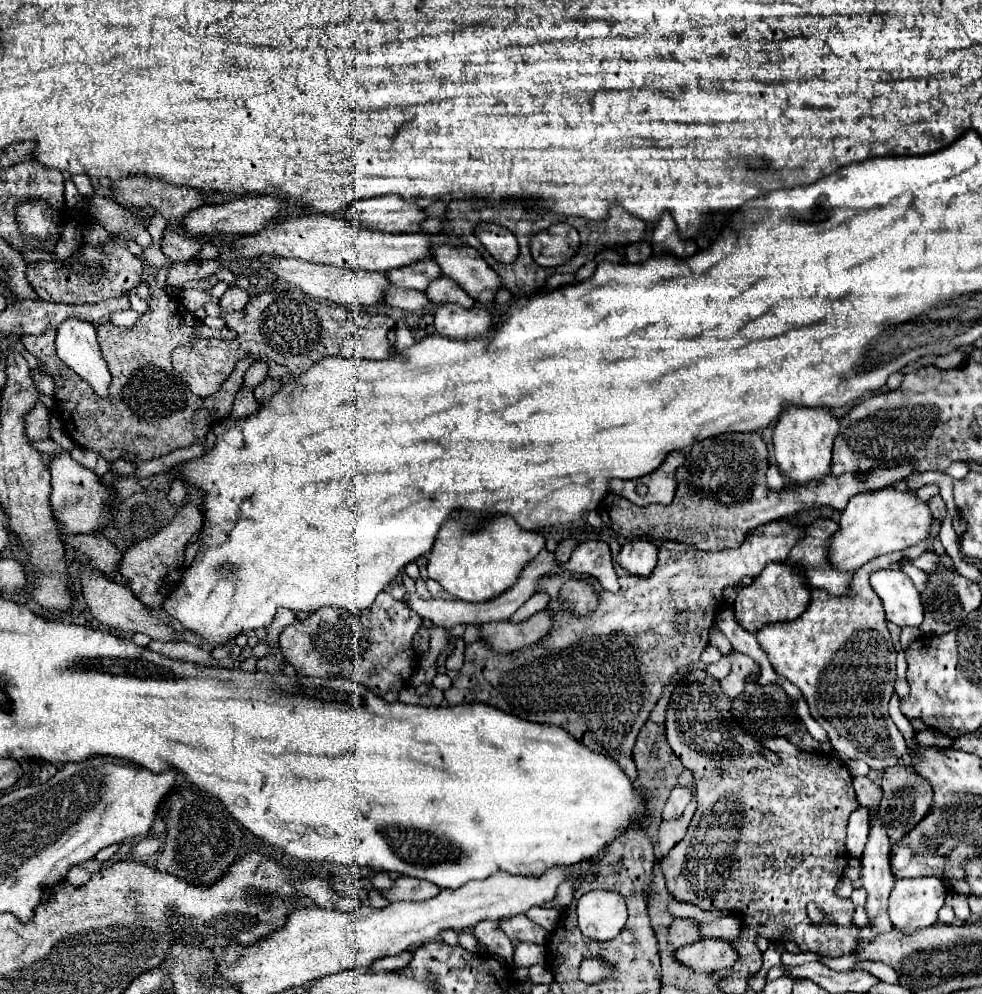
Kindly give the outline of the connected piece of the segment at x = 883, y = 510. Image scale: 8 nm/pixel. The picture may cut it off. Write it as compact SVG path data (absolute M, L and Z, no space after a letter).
M895 486L857 494L849 500L847 508L841 512L839 532L831 538L831 564L839 572L855 572L869 560L889 554L901 552L909 546L923 542L929 536L929 528L933 524L933 514L927 502L919 500L913 490L901 492Z

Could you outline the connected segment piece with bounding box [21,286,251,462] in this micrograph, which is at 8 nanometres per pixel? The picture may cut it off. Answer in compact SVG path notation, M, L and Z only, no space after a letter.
M151 286L149 310L139 316L133 328L119 328L109 322L97 326L101 356L109 364L111 372L107 398L97 396L83 378L79 378L71 368L67 368L67 364L59 360L59 356L55 354L55 334L57 332L53 328L47 328L39 336L23 336L21 342L27 352L39 358L39 362L45 366L45 374L49 374L55 382L53 396L59 404L65 432L75 444L101 454L107 462L119 460L123 458L123 454L135 456L137 462L149 462L151 458L165 456L177 448L191 446L195 442L193 412L199 408L209 408L213 410L211 422L227 418L231 414L235 394L243 386L243 374L251 366L251 360L239 360L229 380L215 396L193 396L193 392L187 388L187 382L175 376L171 364L171 352L175 350L175 346L189 342L193 335L235 339L237 334L226 326L219 333L212 330L197 320L177 296L167 294L159 286Z

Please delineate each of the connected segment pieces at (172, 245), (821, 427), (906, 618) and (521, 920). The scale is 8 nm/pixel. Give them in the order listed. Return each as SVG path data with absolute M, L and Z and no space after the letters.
M165 228L163 232L163 254L173 262L189 262L197 256L201 242L193 236L187 236L181 230Z
M785 408L773 428L773 444L779 470L795 484L809 484L811 480L823 478L823 474L829 474L831 470L831 450L837 432L839 418L827 408Z
M877 570L871 574L871 588L877 592L877 596L883 600L883 608L887 614L887 620L897 626L921 626L925 610L921 596L917 588L913 586L911 578L901 570Z
M525 914L513 916L511 920L501 920L499 922L499 930L503 930L513 944L519 944L519 942L545 944L545 940L549 936L541 926L531 922Z

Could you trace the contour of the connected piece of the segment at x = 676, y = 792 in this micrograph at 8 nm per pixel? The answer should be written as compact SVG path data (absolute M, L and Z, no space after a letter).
M675 786L671 790L671 796L663 808L663 820L675 820L683 814L685 806L693 798L693 788L691 786Z

